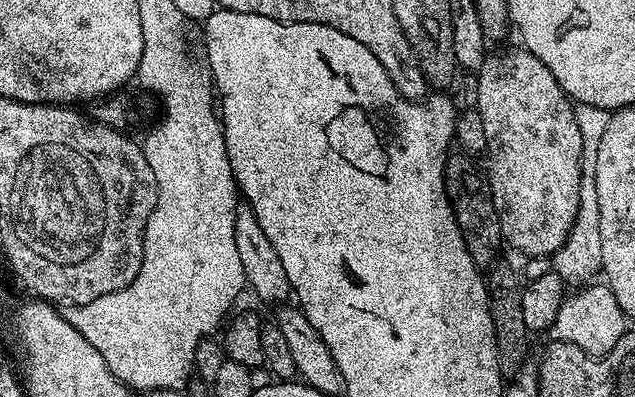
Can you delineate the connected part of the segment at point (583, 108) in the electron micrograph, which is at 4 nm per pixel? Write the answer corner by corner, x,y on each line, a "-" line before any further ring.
574,104
576,126
580,126
582,135
582,185
580,186
580,206
574,219
572,230
560,250
552,257
552,271
563,279
566,286
586,286
599,279
602,272
602,255
604,250
600,243
600,206
596,202
596,186
594,171
596,170
596,154
600,150
600,138
604,138
604,130
608,130
610,112
600,106

